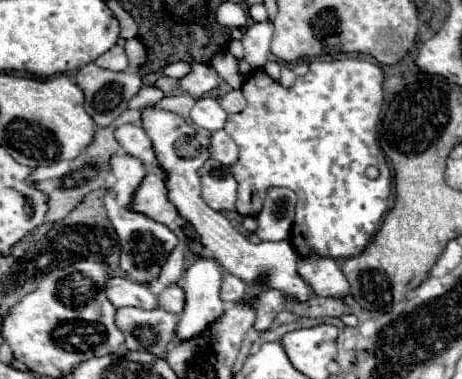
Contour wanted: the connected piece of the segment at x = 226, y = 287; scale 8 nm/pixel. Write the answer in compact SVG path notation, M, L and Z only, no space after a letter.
M227 273L223 277L223 285L221 285L221 299L225 303L235 303L243 297L243 291L247 291L247 283L241 281L239 277Z

